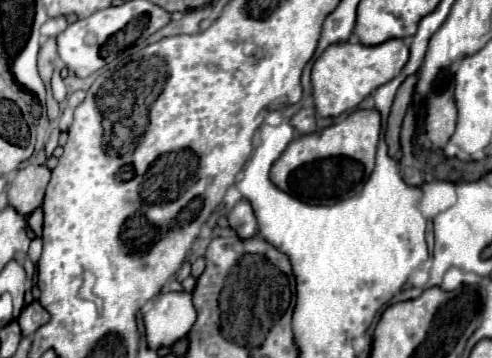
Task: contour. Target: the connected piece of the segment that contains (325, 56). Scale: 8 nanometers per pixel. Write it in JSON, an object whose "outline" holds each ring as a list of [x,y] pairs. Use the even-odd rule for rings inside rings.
{"outline":[[[388,39],[380,45],[366,47],[360,43],[330,45],[312,67],[312,97],[318,115],[338,117],[344,111],[356,109],[364,97],[388,83],[400,73],[408,61],[408,47],[402,39]]]}

